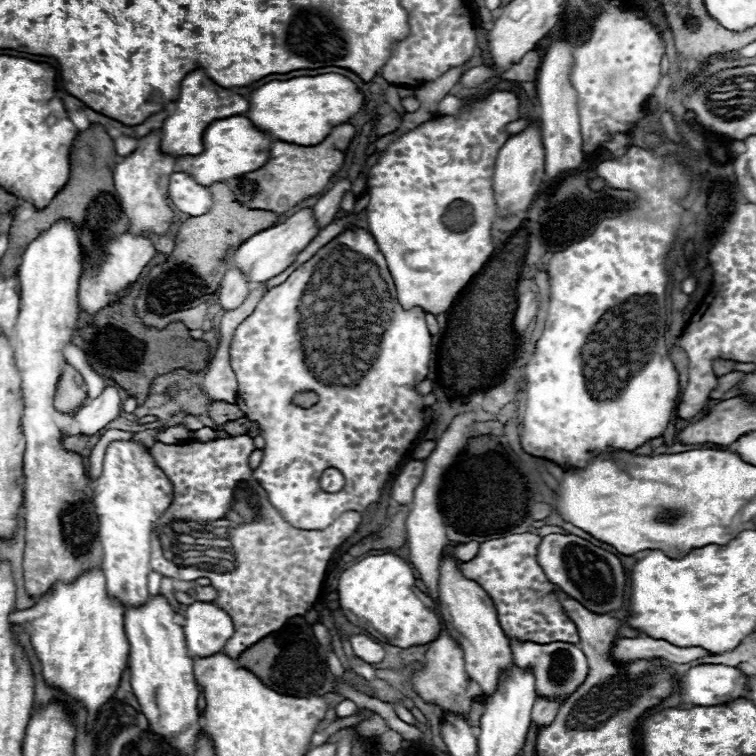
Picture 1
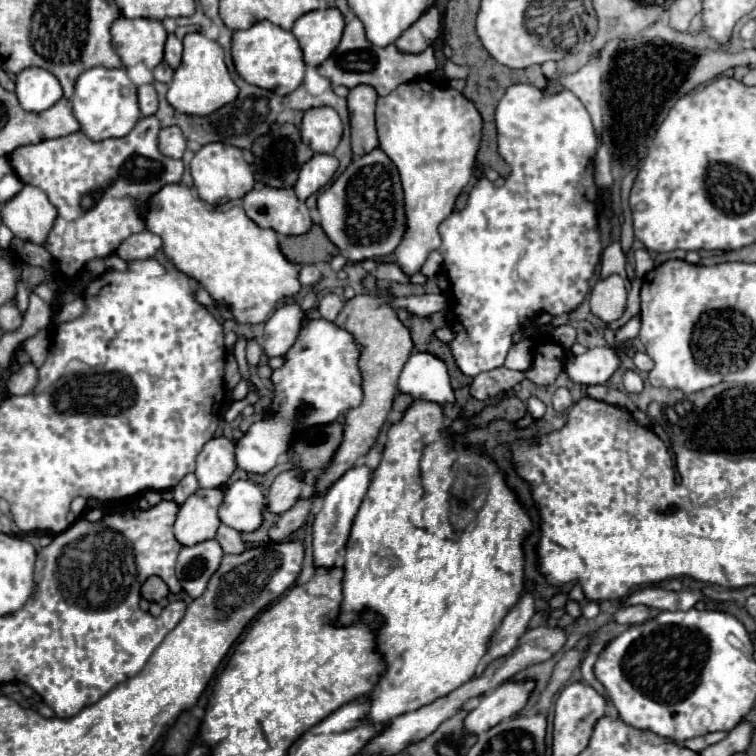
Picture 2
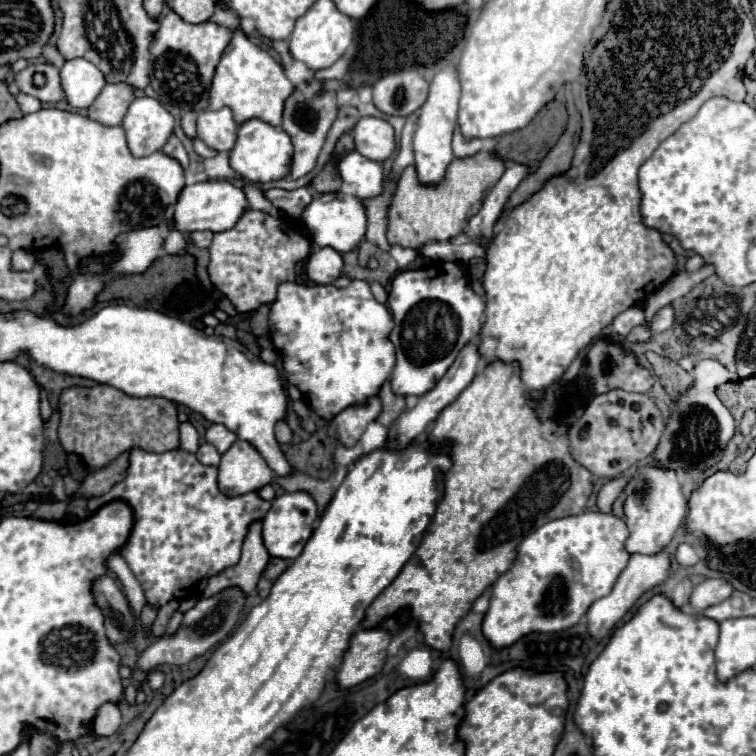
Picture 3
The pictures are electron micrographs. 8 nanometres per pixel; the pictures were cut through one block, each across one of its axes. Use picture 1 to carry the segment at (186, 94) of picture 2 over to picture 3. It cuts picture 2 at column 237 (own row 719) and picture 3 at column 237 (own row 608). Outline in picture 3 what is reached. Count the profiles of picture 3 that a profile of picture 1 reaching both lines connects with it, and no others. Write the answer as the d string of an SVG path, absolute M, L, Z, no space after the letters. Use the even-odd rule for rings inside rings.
M242 28L232 32L232 40L222 54L222 60L214 72L210 86L210 110L220 110L228 106L234 114L236 124L242 124L252 118L260 118L270 126L282 124L282 108L286 98L294 92L292 82L286 78L284 68L260 46L252 44Z

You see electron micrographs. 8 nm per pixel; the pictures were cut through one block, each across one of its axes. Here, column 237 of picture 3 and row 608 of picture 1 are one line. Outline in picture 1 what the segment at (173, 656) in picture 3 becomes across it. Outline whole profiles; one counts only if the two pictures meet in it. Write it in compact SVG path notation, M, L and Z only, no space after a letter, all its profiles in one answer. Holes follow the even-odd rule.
M548 534L542 538L538 548L538 564L552 584L560 586L568 596L596 614L608 614L612 610L624 608L626 604L626 572L620 558L604 548L590 544L588 540L572 534Z

